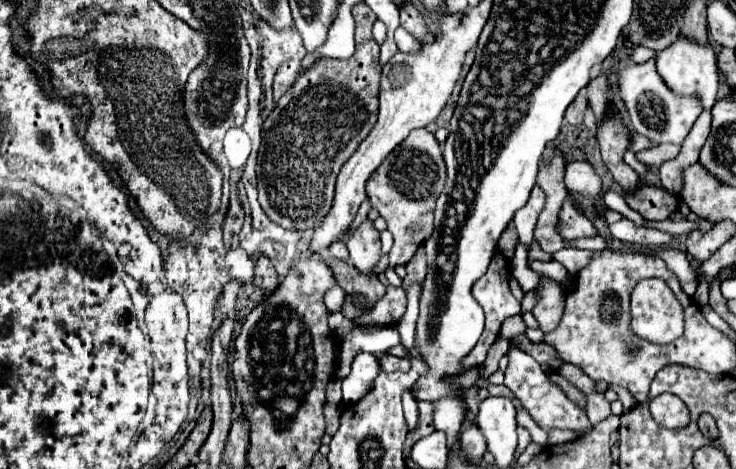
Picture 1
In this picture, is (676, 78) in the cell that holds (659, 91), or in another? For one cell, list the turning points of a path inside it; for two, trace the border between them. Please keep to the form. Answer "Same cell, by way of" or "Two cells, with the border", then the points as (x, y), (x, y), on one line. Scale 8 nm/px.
Two cells, with the border (656, 58), (657, 70), (660, 72), (661, 78), (669, 85), (669, 88), (683, 96), (697, 95), (700, 97), (704, 109)

